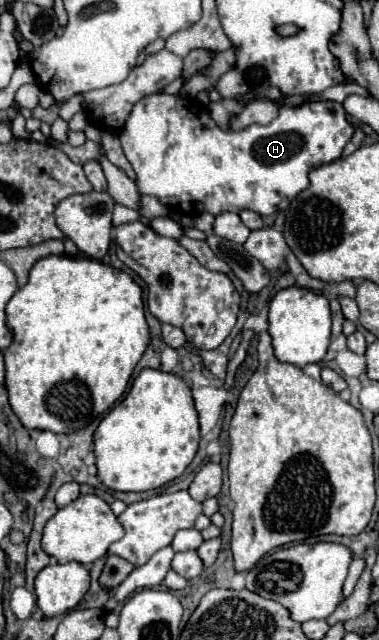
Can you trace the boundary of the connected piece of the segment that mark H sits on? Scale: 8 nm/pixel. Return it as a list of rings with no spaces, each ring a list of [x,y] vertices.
[[[151,94],[133,106],[133,116],[127,118],[119,140],[127,160],[135,170],[135,184],[141,194],[155,196],[171,210],[189,214],[191,210],[209,212],[213,216],[223,212],[253,210],[261,216],[285,210],[289,202],[309,186],[307,174],[315,166],[337,160],[345,144],[353,136],[353,126],[345,118],[343,104],[337,102],[307,102],[297,108],[281,106],[271,124],[251,124],[243,130],[221,130],[207,108],[189,98],[171,94]]]

